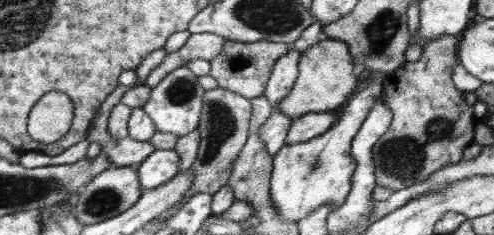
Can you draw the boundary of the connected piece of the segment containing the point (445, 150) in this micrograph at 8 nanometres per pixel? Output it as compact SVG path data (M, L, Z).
M447 34L426 40L423 54L417 62L405 62L395 72L385 76L383 97L393 112L393 122L389 130L373 144L373 160L375 160L376 183L392 188L395 191L407 188L415 182L429 179L442 166L453 164L462 159L465 148L474 140L477 118L473 114L473 106L468 105L463 92L455 87L451 74L453 67L460 62L457 54L457 38Z

